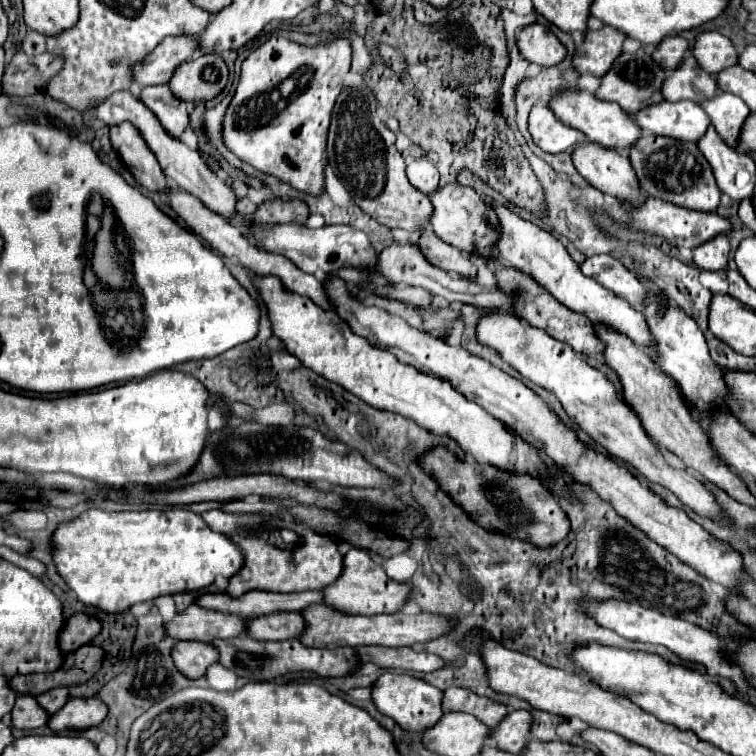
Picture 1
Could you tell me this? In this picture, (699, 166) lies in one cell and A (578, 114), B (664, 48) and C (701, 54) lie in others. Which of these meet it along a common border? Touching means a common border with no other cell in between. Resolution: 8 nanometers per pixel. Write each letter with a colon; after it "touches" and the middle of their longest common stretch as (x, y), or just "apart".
A: touches (635, 143)
B: apart
C: apart

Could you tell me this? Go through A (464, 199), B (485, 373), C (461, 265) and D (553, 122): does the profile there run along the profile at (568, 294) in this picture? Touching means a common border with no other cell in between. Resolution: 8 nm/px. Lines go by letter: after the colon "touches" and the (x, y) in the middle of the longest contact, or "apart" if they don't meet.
A: touches (498, 228)
B: apart
C: apart
D: apart

